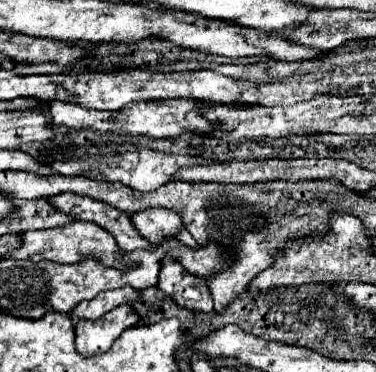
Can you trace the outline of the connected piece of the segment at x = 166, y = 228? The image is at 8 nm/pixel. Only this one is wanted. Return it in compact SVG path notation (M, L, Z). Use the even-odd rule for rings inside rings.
M145 209L145 211L137 211L131 213L131 223L137 229L137 233L145 239L149 239L149 243L159 243L165 237L173 235L177 237L181 243L189 245L189 247L197 247L195 239L185 231L181 217L175 211L169 209Z

